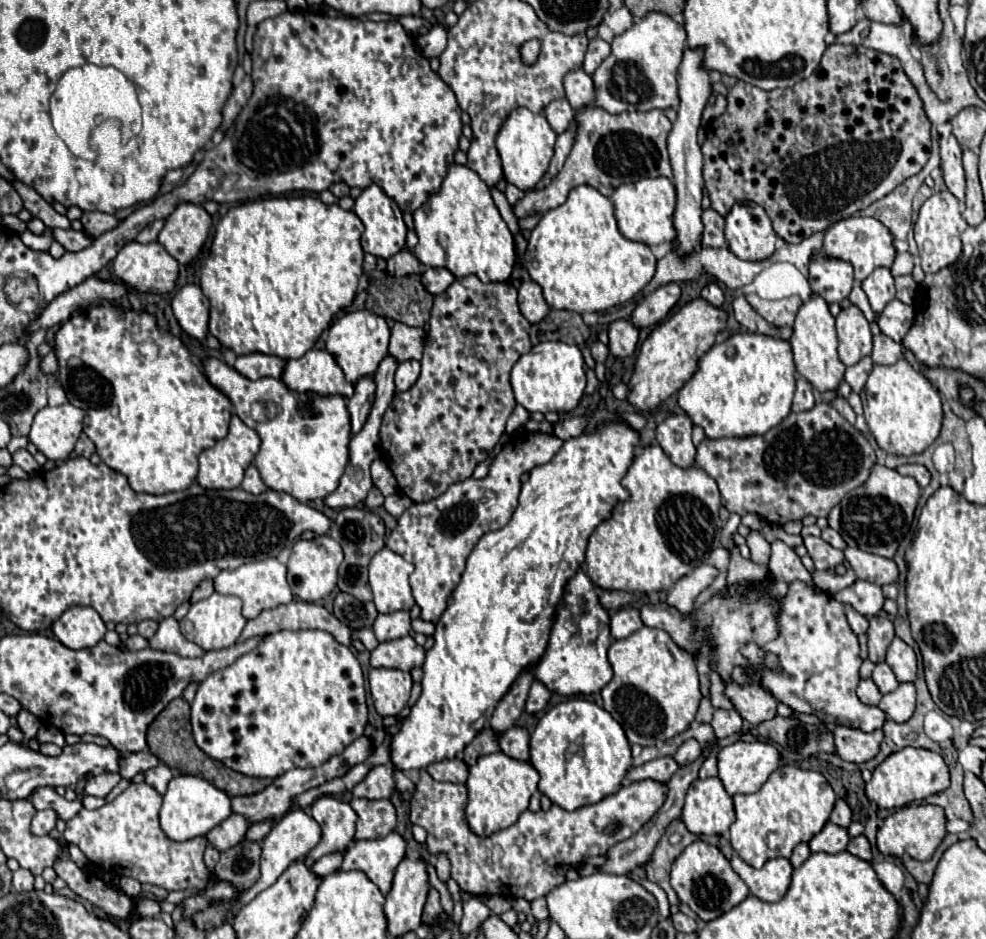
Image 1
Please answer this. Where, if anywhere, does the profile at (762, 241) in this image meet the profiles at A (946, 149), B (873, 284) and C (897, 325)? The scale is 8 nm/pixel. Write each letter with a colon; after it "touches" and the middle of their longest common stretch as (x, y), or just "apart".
A: apart
B: apart
C: apart

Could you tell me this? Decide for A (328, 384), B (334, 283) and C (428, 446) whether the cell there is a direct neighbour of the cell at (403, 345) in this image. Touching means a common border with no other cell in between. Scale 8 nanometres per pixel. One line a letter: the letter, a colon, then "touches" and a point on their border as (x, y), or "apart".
A: apart
B: apart
C: touches (423, 345)

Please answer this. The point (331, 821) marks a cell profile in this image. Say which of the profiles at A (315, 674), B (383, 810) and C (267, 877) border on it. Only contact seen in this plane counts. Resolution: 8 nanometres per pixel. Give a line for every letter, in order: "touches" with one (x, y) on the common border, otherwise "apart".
A: apart
B: touches (357, 817)
C: touches (320, 828)

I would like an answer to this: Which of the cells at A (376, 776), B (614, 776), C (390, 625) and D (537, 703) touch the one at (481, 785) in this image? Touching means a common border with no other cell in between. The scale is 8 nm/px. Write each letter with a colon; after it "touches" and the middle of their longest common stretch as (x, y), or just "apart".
A: apart
B: touches (536, 772)
C: apart
D: apart

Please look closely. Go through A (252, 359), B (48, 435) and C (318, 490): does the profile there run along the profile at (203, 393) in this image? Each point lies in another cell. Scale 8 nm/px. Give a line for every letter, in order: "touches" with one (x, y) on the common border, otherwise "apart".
A: apart
B: touches (80, 408)
C: touches (216, 387)

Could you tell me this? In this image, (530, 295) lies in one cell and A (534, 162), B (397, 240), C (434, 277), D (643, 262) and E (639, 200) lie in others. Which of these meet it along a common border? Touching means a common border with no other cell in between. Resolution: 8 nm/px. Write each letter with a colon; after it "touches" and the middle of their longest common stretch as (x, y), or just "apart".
A: apart
B: apart
C: apart
D: touches (541, 291)
E: apart

